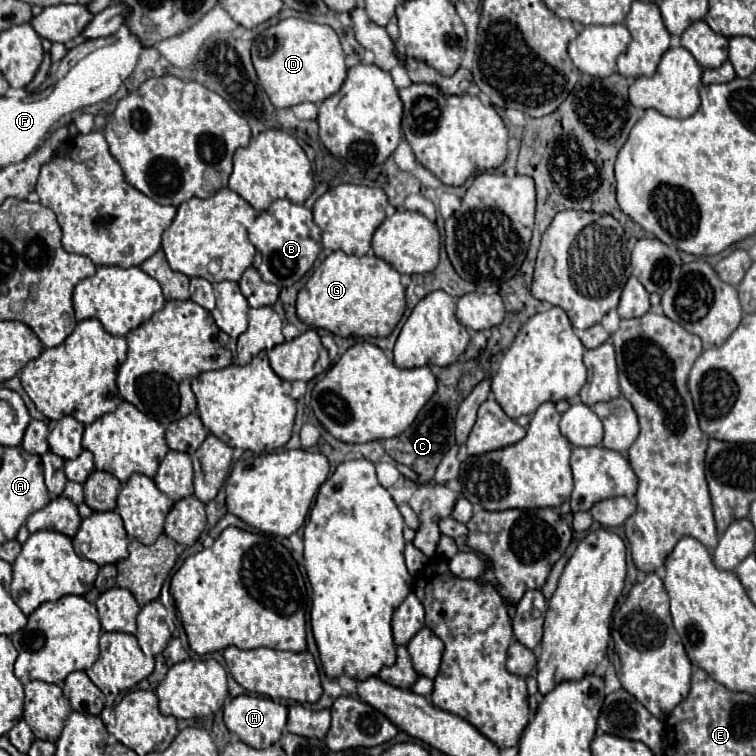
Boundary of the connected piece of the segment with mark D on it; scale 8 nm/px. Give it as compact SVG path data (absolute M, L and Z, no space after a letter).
M286 18L262 30L252 44L252 60L262 88L276 108L290 108L302 102L322 104L346 80L344 52L336 32L330 26L302 18Z

